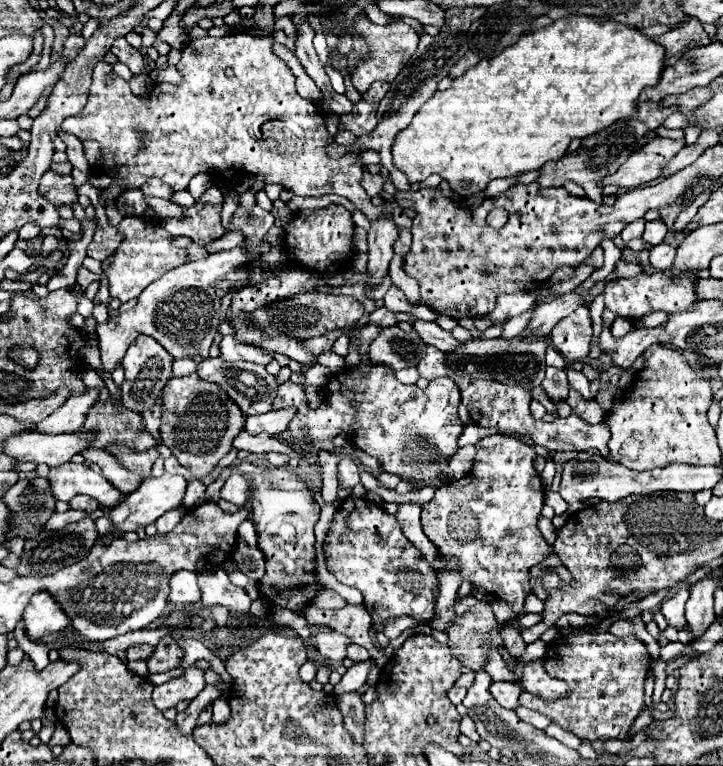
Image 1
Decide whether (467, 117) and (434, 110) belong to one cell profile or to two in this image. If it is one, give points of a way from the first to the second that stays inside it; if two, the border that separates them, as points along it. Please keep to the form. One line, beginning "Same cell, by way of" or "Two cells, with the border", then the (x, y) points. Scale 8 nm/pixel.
Same cell, by way of (449, 121)

